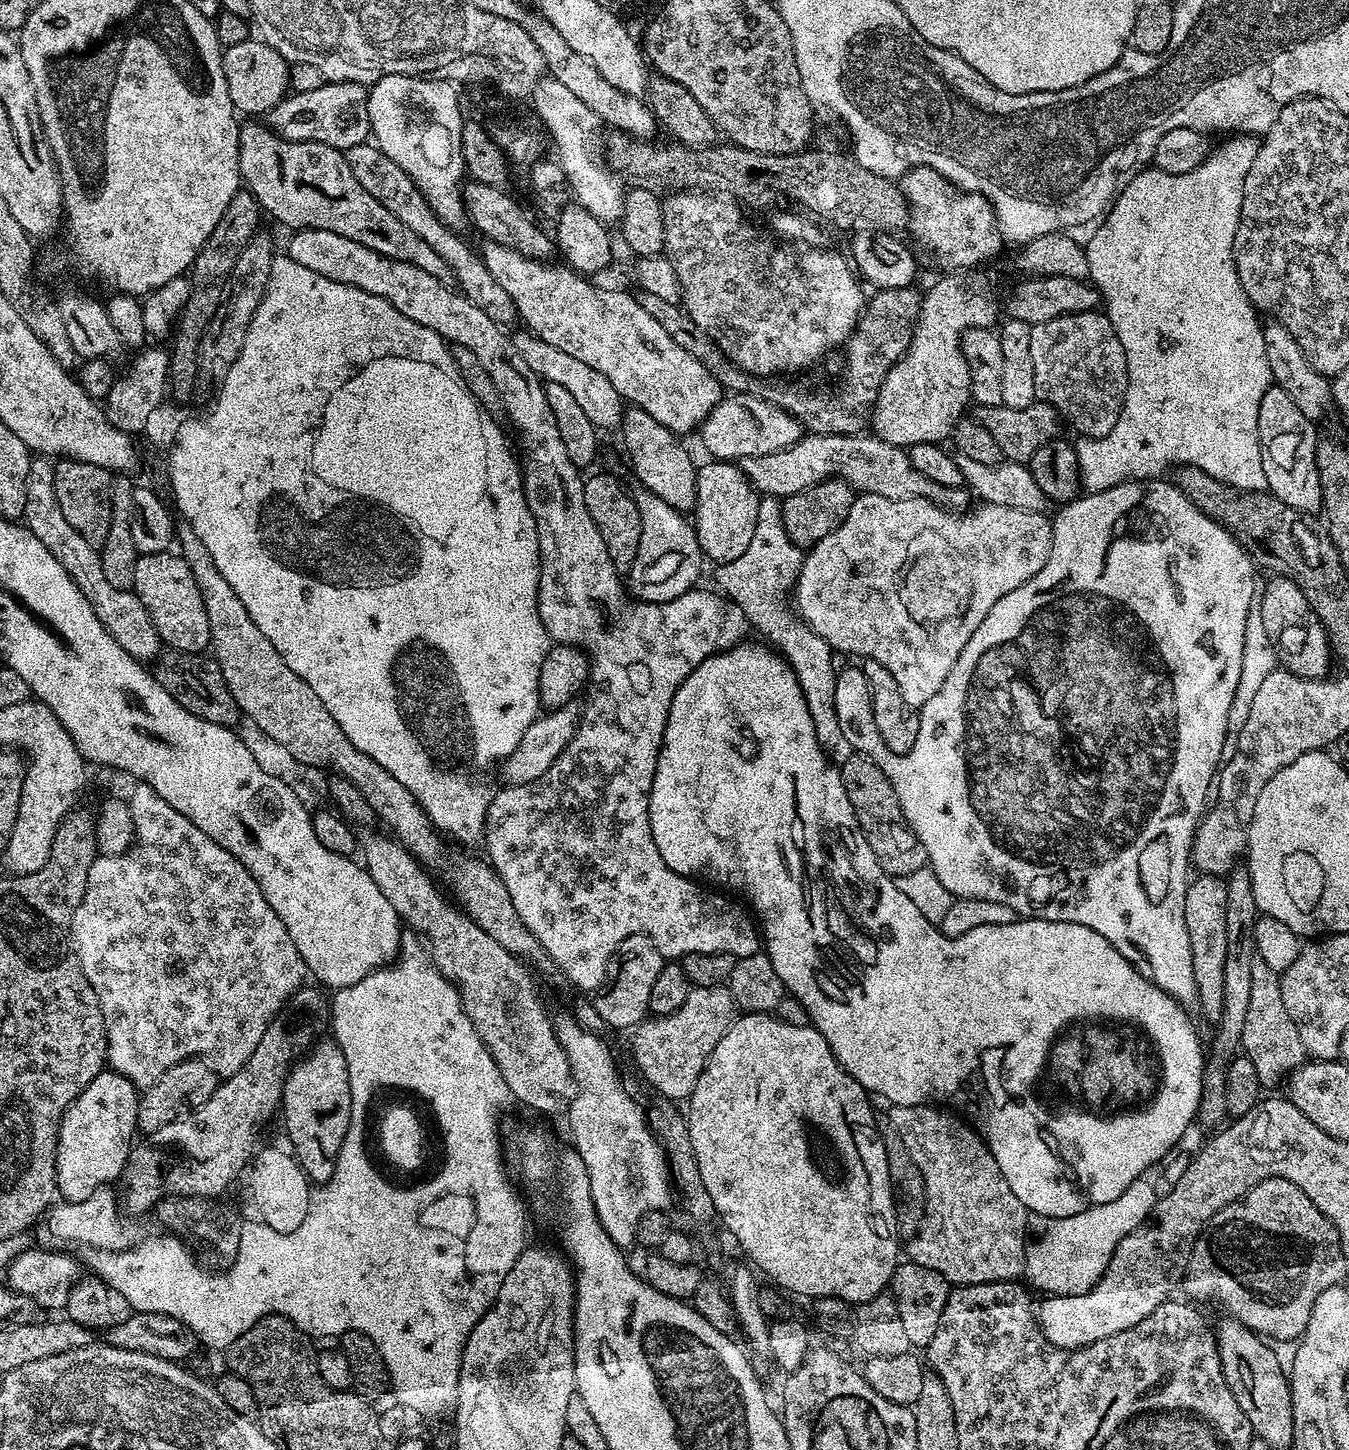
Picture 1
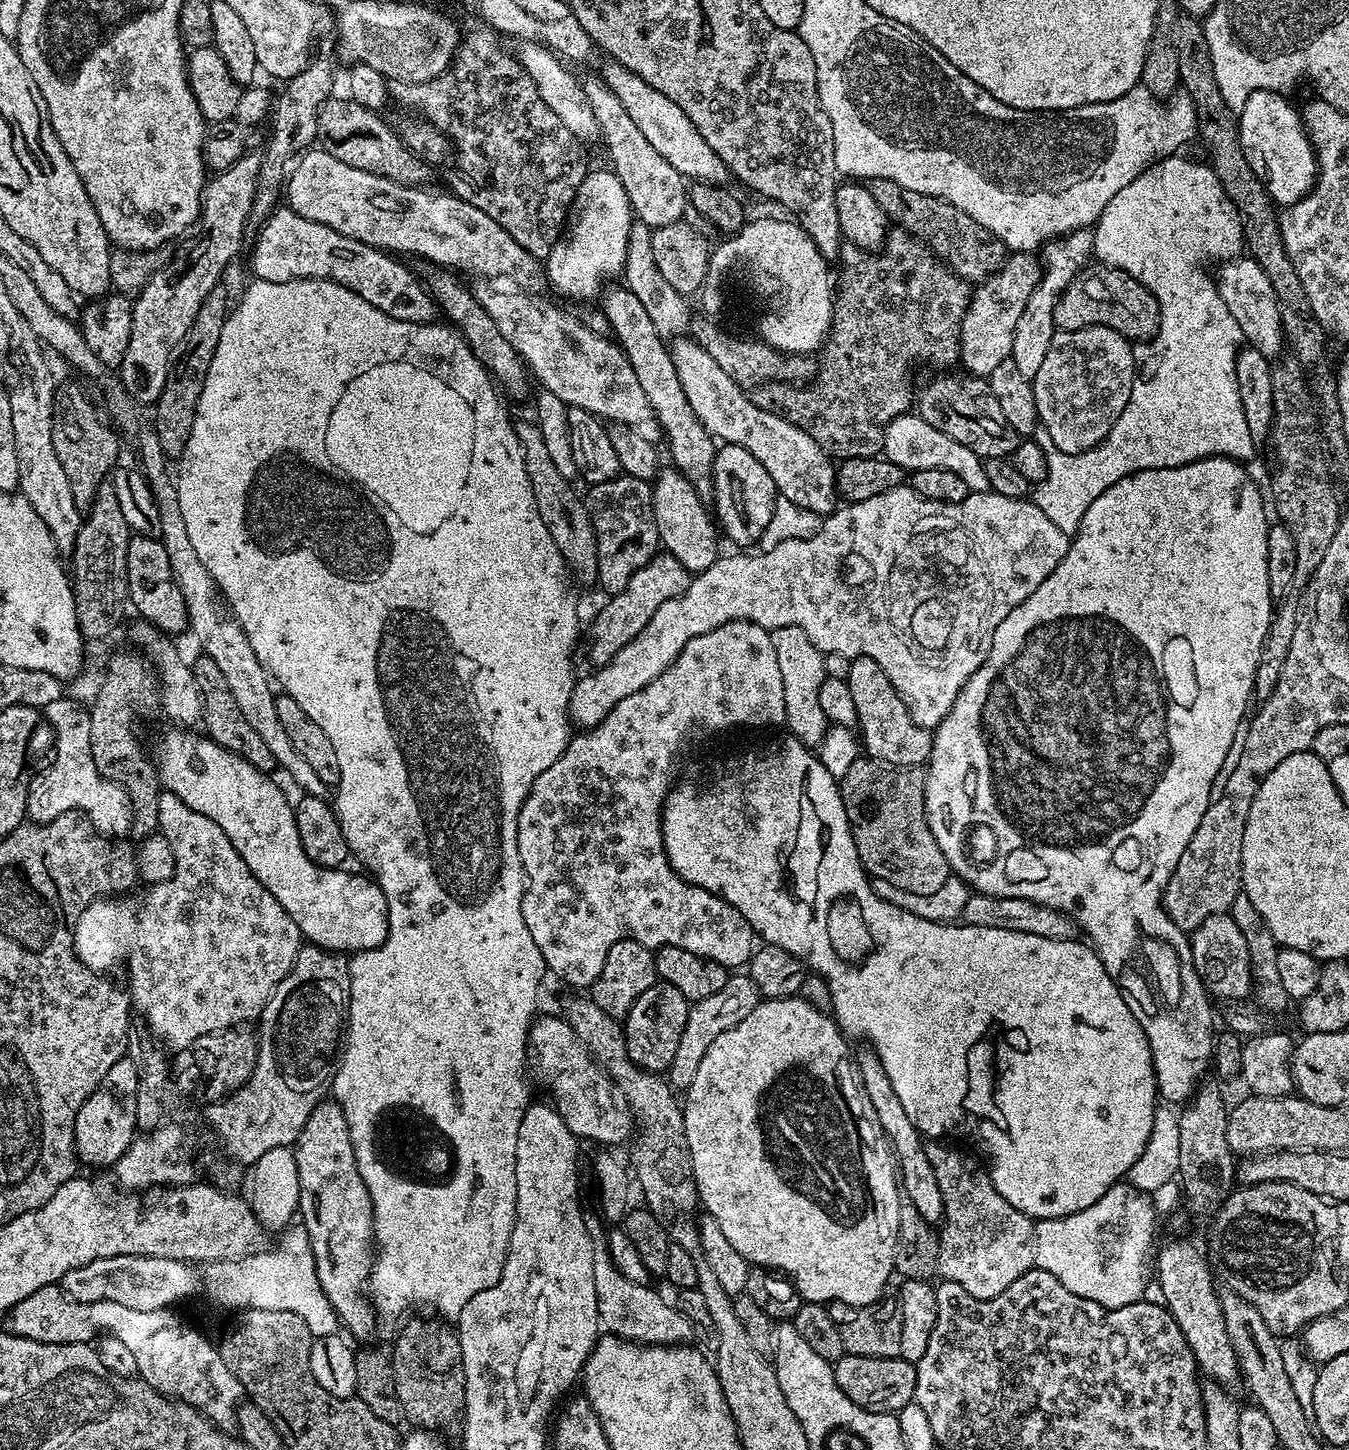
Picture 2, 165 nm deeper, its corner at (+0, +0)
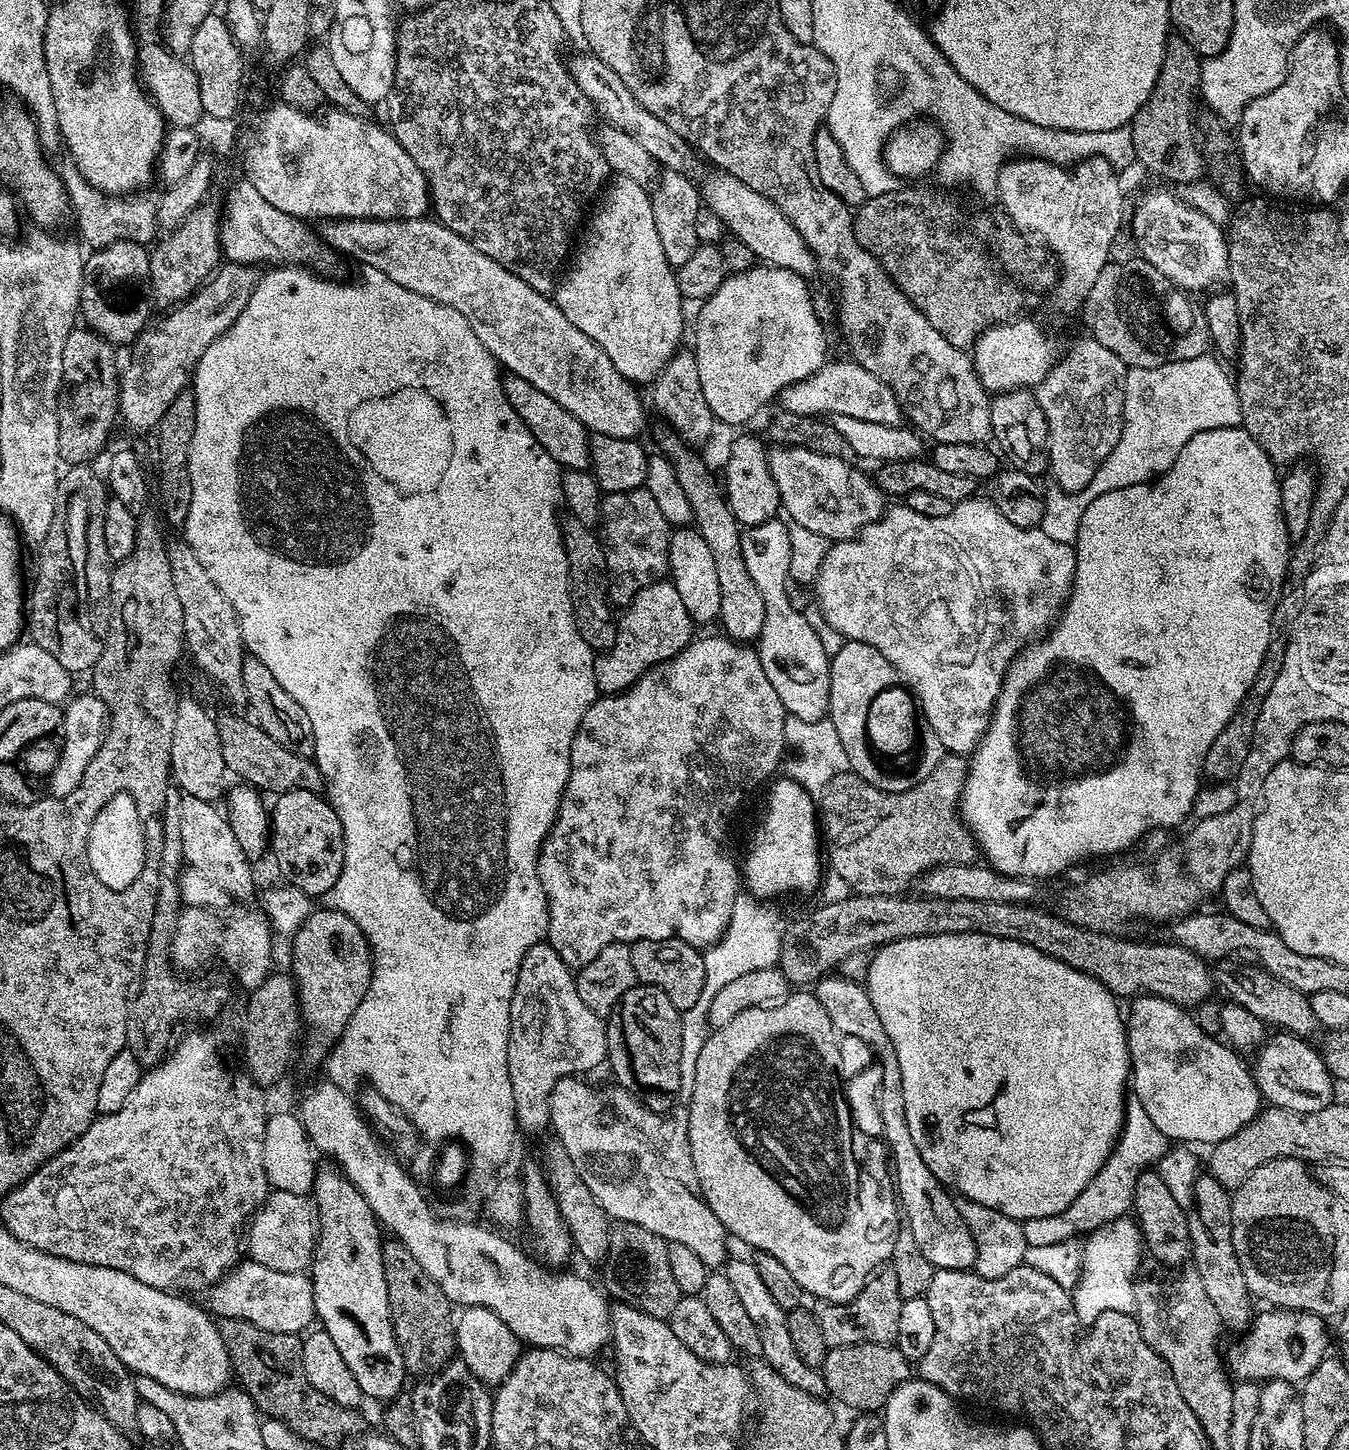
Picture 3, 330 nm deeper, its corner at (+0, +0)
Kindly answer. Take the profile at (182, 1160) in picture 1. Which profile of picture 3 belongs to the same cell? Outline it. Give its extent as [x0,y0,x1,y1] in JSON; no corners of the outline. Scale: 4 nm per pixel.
[290,906,372,1068]

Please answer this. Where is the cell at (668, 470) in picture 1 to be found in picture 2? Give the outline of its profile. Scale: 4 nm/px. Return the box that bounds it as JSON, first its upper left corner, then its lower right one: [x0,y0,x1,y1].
[651,466,722,574]

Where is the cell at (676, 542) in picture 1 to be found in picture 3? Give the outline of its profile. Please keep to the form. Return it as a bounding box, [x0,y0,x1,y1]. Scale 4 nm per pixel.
[594,579,694,694]

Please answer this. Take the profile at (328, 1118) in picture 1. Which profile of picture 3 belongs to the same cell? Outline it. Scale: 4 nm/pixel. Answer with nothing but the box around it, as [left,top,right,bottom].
[310,1167,406,1402]

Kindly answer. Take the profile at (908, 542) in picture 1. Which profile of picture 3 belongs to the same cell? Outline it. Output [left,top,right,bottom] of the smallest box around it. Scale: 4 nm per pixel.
[814,498,1076,754]

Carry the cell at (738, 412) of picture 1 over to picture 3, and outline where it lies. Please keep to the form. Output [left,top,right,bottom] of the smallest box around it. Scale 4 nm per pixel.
[318,218,644,440]

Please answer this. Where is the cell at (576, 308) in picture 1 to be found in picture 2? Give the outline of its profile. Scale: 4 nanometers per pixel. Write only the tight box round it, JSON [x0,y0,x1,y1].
[286,146,546,290]

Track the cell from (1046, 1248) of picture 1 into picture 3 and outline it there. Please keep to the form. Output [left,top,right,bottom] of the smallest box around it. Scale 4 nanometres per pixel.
[1070,1218,1142,1326]

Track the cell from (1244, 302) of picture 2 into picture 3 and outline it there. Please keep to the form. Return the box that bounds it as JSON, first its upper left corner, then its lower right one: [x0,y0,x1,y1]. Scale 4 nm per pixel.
[1130,192,1228,294]

